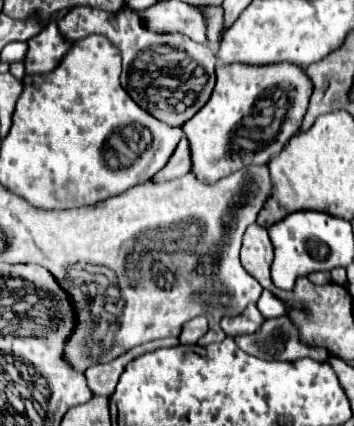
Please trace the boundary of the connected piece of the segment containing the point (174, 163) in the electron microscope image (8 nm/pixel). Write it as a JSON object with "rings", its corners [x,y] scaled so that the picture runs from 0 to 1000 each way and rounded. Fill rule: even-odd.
{"rings":[[[514,322],[492,364],[480,369],[475,387],[458,397],[458,406],[446,406],[435,420],[458,425],[458,420],[492,420],[492,415],[514,415],[542,397],[542,369],[537,369],[537,340],[531,326]]]}

